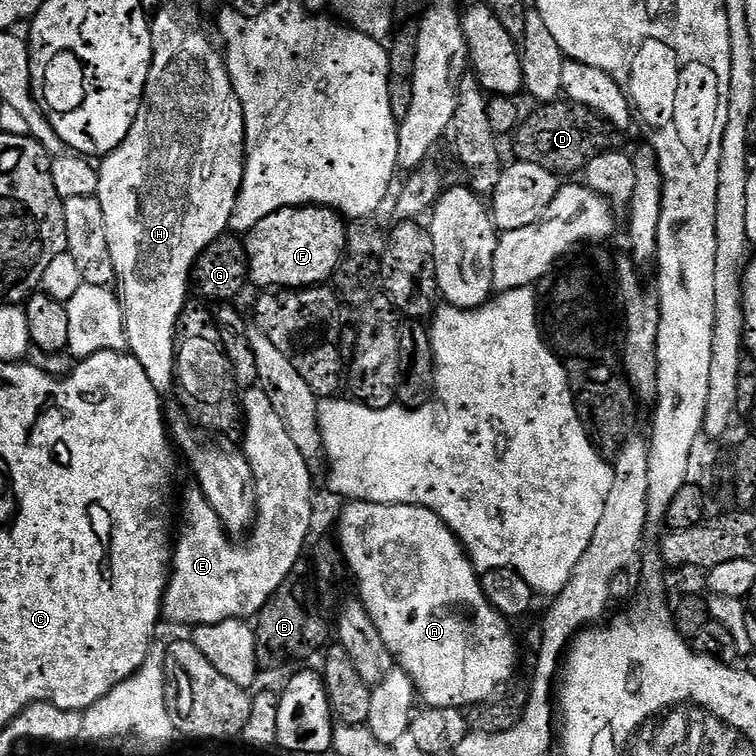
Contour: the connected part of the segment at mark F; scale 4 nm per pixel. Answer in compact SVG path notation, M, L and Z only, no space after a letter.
M283 208L262 218L262 222L243 237L248 255L248 279L260 290L295 290L323 285L331 281L344 256L347 241L345 221L331 208Z

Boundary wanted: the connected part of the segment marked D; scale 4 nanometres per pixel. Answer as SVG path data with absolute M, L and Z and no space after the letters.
M561 98L550 104L539 105L535 110L537 112L529 116L527 113L521 119L520 127L516 129L511 141L512 152L516 155L513 157L521 164L542 166L542 170L553 172L558 178L572 178L575 172L576 175L583 173L590 158L613 147L613 129L586 106Z

